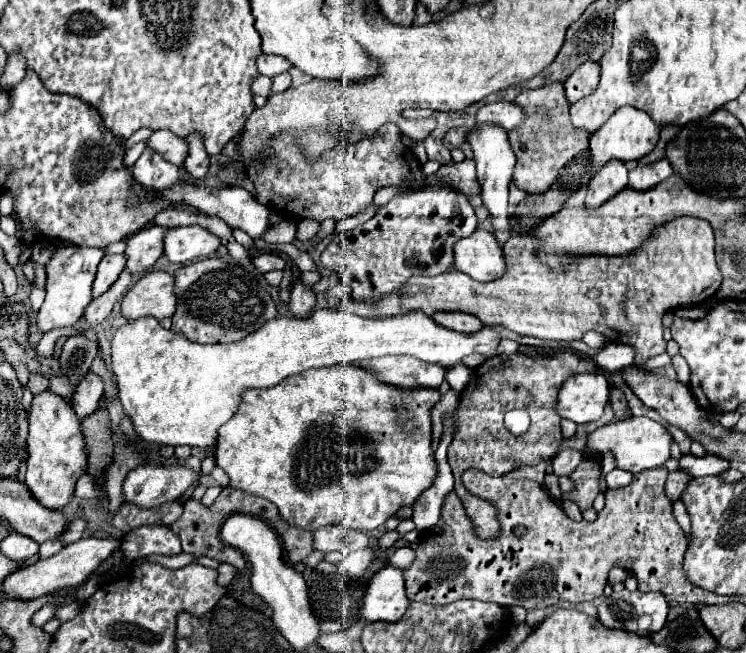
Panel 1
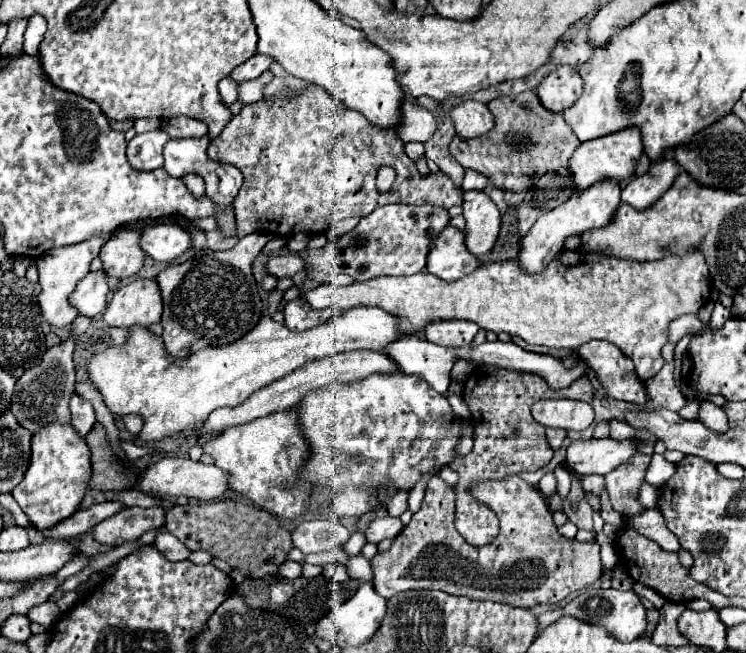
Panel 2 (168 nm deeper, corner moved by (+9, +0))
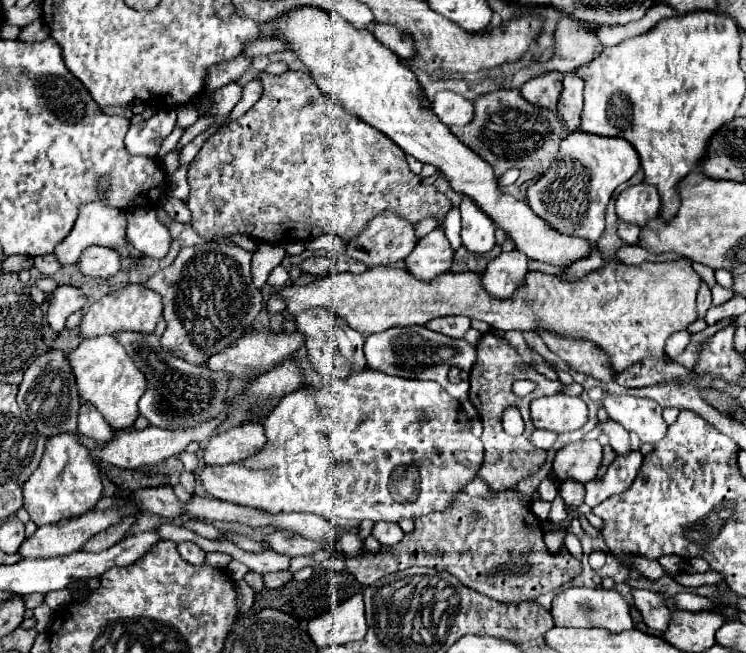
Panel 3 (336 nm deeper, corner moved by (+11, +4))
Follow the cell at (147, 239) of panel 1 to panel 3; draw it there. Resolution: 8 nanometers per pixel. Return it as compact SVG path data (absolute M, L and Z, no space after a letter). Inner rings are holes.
M89 246L85 248L85 252L81 254L81 260L77 262L77 268L83 276L115 276L121 268L121 256L117 250L113 248L105 248L105 246Z

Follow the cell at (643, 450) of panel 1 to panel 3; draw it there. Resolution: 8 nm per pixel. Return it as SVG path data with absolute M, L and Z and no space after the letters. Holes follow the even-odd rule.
M597 440L571 442L557 452L553 460L553 474L559 482L569 478L579 484L587 484L589 480L595 480L597 470L601 466L601 458L603 452Z

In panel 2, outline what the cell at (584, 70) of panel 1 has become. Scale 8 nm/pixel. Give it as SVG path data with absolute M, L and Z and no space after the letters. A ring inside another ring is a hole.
M569 64L553 70L537 88L543 106L549 108L551 112L563 112L565 108L575 104L581 92L583 92L583 78L579 76L577 68Z

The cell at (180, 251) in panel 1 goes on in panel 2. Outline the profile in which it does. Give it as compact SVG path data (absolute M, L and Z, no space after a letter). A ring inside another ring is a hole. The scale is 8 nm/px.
M153 224L143 228L141 248L157 262L173 262L193 248L193 238L179 224Z

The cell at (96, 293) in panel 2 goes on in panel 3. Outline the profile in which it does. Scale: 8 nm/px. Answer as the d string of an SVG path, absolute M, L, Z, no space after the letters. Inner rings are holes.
M59 286L51 294L51 304L47 310L47 322L55 334L61 334L65 328L65 320L69 314L81 310L85 306L87 298L83 290L75 286Z

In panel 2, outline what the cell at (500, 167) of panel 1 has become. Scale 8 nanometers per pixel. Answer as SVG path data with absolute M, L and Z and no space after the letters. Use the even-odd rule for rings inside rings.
M469 190L463 194L463 216L467 220L467 248L475 256L485 256L493 250L502 217L497 204L483 190Z

